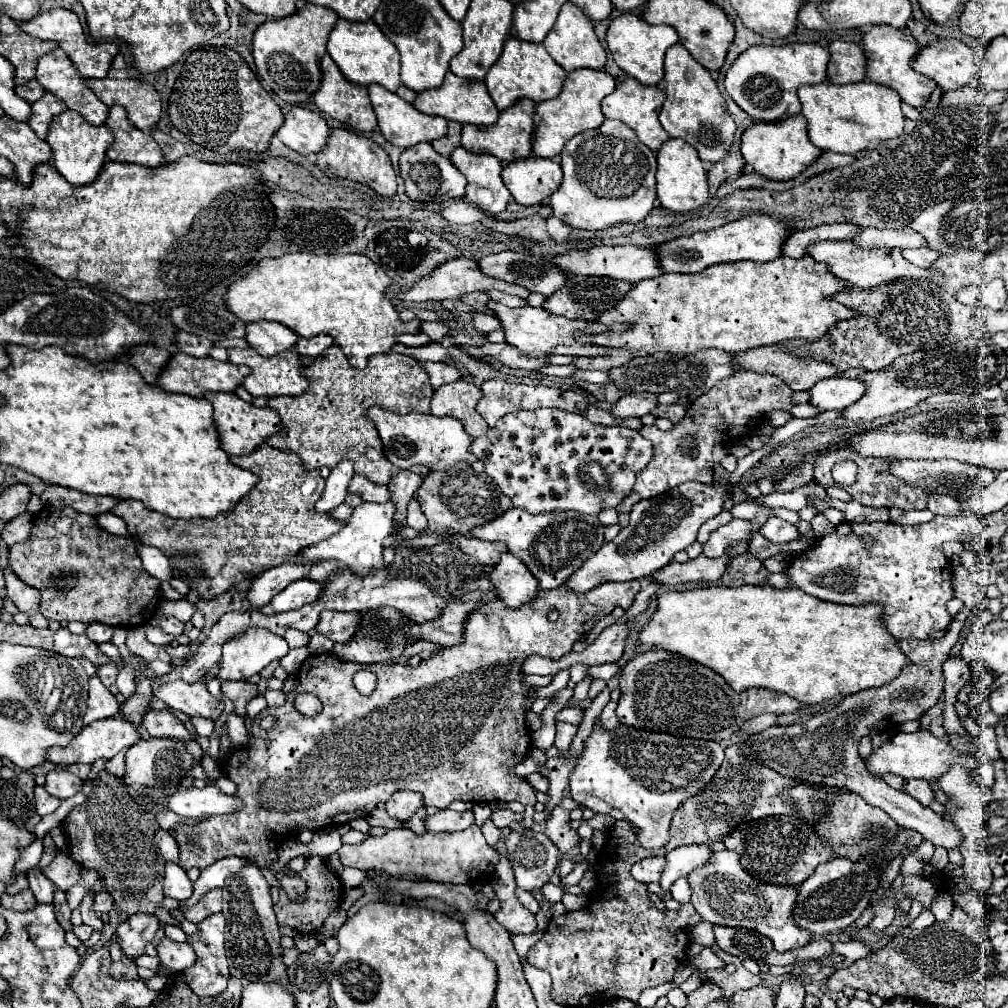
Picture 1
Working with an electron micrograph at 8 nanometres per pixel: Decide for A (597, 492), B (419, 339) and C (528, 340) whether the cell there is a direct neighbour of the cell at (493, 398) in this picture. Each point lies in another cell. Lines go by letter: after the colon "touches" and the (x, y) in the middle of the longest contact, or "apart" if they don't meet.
A: touches (534, 409)
B: apart
C: apart

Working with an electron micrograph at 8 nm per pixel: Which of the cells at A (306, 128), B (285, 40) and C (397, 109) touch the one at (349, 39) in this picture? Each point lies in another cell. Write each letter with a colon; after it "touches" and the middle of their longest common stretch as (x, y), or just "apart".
A: apart
B: touches (328, 35)
C: touches (382, 86)

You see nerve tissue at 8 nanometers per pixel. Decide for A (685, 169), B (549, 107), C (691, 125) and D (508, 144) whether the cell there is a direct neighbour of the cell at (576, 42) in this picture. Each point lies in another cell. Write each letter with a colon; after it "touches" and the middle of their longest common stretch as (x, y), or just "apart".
A: apart
B: touches (585, 67)
C: apart
D: apart

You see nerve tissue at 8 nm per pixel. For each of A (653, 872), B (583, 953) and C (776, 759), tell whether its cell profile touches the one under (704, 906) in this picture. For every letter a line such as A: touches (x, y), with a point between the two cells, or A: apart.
A: apart
B: touches (695, 910)
C: apart

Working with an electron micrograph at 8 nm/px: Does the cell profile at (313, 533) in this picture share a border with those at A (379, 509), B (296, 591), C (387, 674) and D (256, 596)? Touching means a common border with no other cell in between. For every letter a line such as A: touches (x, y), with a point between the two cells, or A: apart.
A: touches (321, 540)
B: apart
C: apart
D: touches (274, 566)

